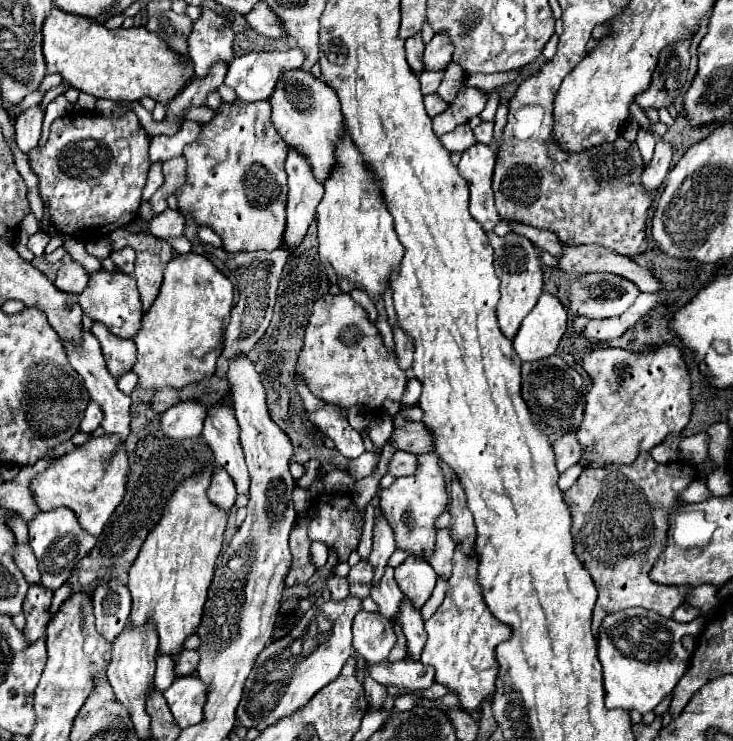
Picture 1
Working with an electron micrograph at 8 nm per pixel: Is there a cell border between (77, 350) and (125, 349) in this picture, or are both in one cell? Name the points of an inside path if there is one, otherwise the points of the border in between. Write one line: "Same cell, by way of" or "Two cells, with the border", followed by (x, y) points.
Two cells, with the border (92, 332), (100, 342), (102, 355), (104, 356), (105, 364), (108, 368), (108, 371), (110, 372), (110, 375), (113, 375), (116, 378)

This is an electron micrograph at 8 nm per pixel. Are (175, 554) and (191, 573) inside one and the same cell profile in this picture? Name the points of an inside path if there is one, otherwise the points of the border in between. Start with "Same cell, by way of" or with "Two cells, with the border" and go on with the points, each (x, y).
Same cell, by way of (187, 558)

